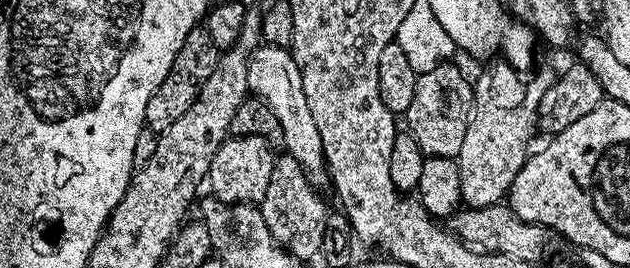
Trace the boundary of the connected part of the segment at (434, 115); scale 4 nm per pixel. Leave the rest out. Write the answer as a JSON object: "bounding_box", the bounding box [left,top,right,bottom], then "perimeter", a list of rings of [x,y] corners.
{"bounding_box":[406,65,474,159],"perimeter":[[[452,65],[438,66],[419,76],[413,104],[406,114],[406,131],[415,137],[425,156],[456,159],[462,149],[462,137],[466,137],[468,120],[472,118],[474,87],[458,68],[448,66]]]}

